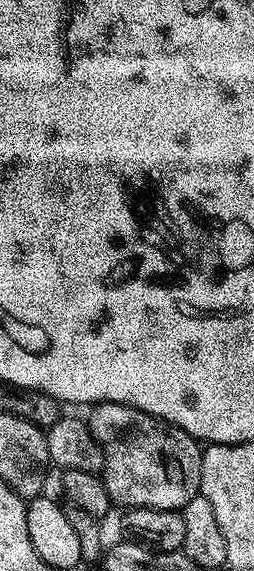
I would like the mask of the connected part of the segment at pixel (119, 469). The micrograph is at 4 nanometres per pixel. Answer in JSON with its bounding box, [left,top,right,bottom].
[90,401,203,511]

